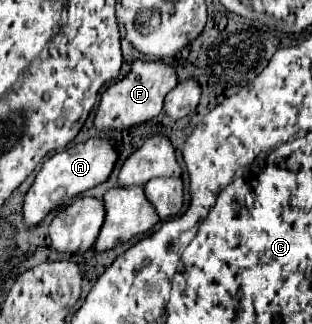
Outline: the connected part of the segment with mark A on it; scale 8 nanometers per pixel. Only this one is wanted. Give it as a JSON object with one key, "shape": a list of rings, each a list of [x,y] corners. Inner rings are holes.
{"shape":[[[88,139],[84,143],[66,147],[64,151],[50,157],[38,171],[32,187],[28,189],[28,193],[24,197],[24,225],[28,229],[36,227],[50,211],[60,209],[76,195],[104,183],[108,179],[108,175],[112,173],[116,157],[118,157],[118,153],[116,153],[114,143],[104,141],[104,139]]]}

